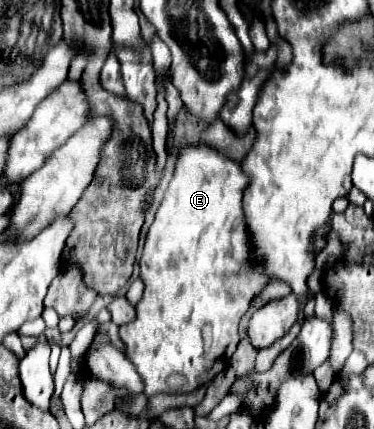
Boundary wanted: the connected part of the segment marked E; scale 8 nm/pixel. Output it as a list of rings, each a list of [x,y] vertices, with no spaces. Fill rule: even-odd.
[[[205,144],[185,146],[179,150],[175,176],[161,206],[157,208],[155,222],[147,232],[143,256],[139,260],[139,276],[145,284],[143,298],[135,306],[135,320],[119,326],[125,356],[137,368],[145,386],[143,394],[147,398],[159,392],[193,392],[209,374],[213,374],[221,356],[223,368],[229,366],[229,360],[239,344],[239,320],[249,308],[249,300],[265,286],[259,274],[255,274],[255,280],[249,282],[241,280],[239,274],[239,268],[251,260],[247,248],[247,226],[241,208],[243,188],[247,182],[249,178],[237,162],[229,162]],[[205,326],[209,326],[209,348],[203,340]]]

